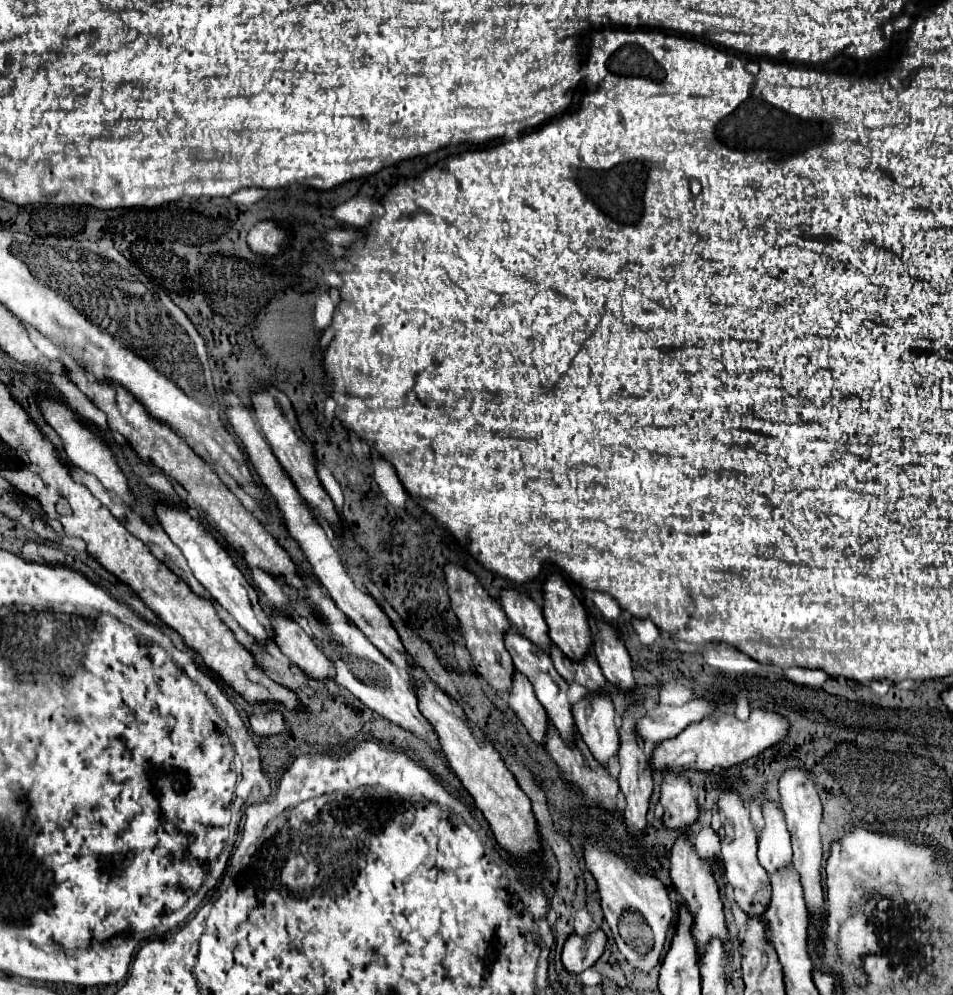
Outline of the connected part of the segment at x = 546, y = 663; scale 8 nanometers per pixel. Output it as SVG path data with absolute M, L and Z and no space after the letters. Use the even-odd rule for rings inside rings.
M510 627L510 631L506 633L506 649L508 653L512 655L512 661L514 661L514 667L518 671L522 671L530 683L534 685L534 691L536 691L536 697L540 699L540 703L544 705L546 713L548 713L548 719L556 725L556 729L560 731L562 739L566 741L574 741L574 719L572 719L572 707L568 703L568 697L566 697L566 691L568 691L568 683L558 675L558 671L554 669L552 665L552 659L550 655L540 649L540 647L534 647L534 643L530 643L530 639L526 639L524 635L518 635L518 631L514 631L514 627Z

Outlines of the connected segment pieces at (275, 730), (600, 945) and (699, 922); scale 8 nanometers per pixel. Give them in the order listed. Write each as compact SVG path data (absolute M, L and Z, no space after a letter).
M270 709L266 713L252 713L250 727L258 735L278 735L284 729L284 719L278 709Z
M602 929L588 933L584 937L572 933L564 943L562 963L570 973L576 975L592 967L604 953L604 949L606 949L606 933Z
M678 835L676 843L672 847L670 875L672 875L672 883L674 883L676 891L680 893L682 901L690 907L690 913L694 917L694 939L700 947L700 957L702 957L706 943L712 937L720 937L722 941L728 941L728 931L726 931L722 901L720 901L720 893L718 893L718 885L716 885L712 867L710 867L710 863L700 859L700 855L698 855L694 843L688 839L688 835Z

